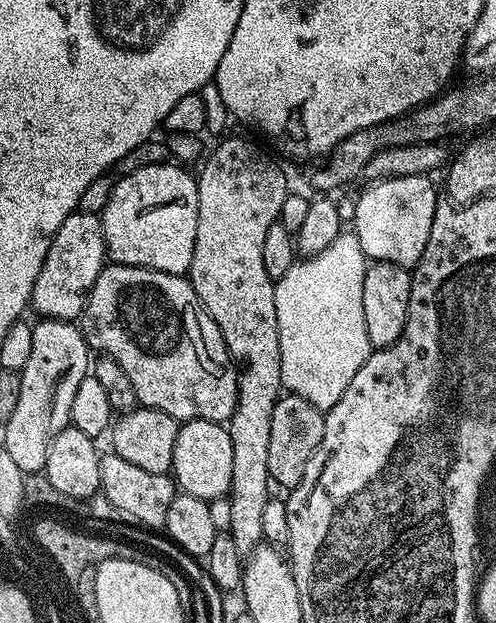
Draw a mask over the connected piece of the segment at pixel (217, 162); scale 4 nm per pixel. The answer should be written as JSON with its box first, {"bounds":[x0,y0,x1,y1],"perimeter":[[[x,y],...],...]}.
{"bounds":[186,136,290,555],"perimeter":[[[225,136],[212,154],[203,158],[196,177],[198,187],[198,227],[194,235],[194,259],[186,274],[202,307],[218,323],[222,339],[236,366],[238,395],[232,418],[226,423],[230,435],[230,447],[234,447],[234,475],[227,498],[230,503],[230,532],[234,547],[242,555],[255,552],[264,541],[262,515],[270,500],[268,464],[270,463],[270,427],[274,419],[274,407],[282,399],[282,351],[278,331],[278,311],[274,307],[276,287],[274,278],[266,275],[266,263],[262,263],[262,242],[266,231],[277,224],[282,203],[287,199],[290,186],[284,173],[255,145],[244,137]]]}

